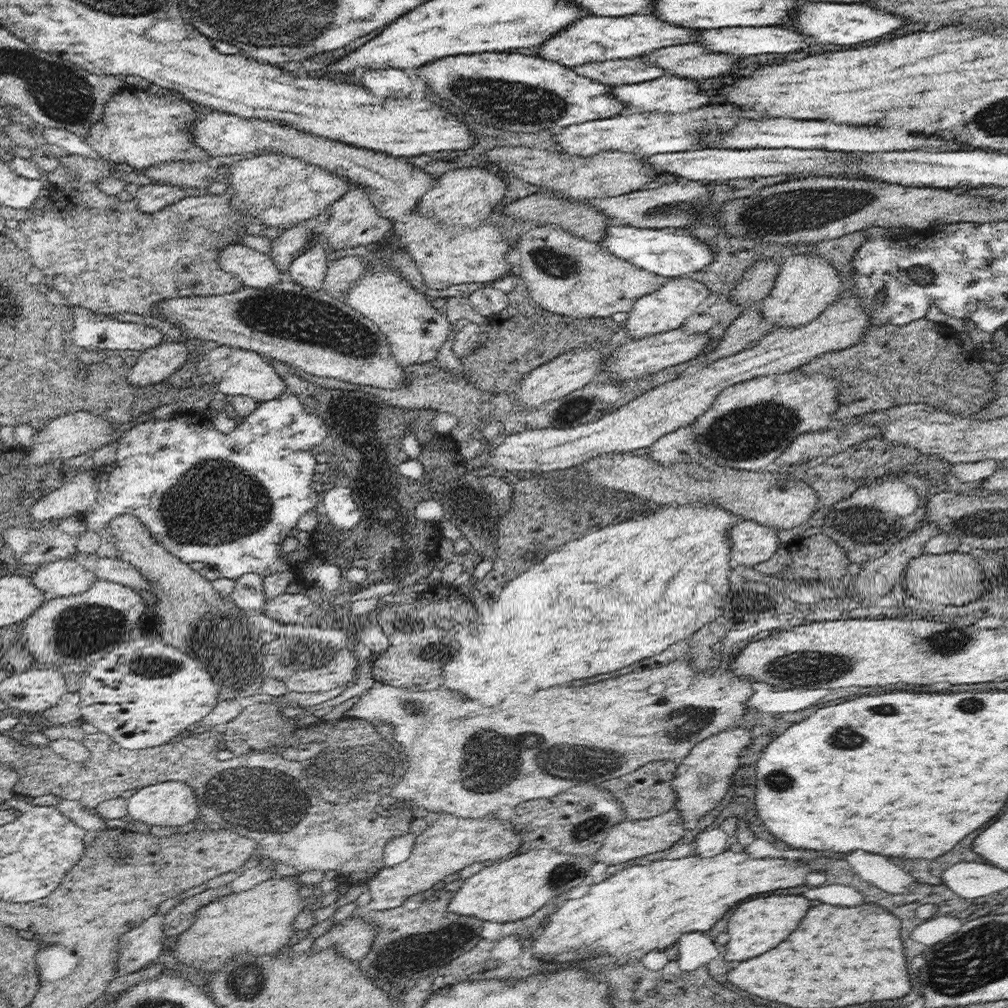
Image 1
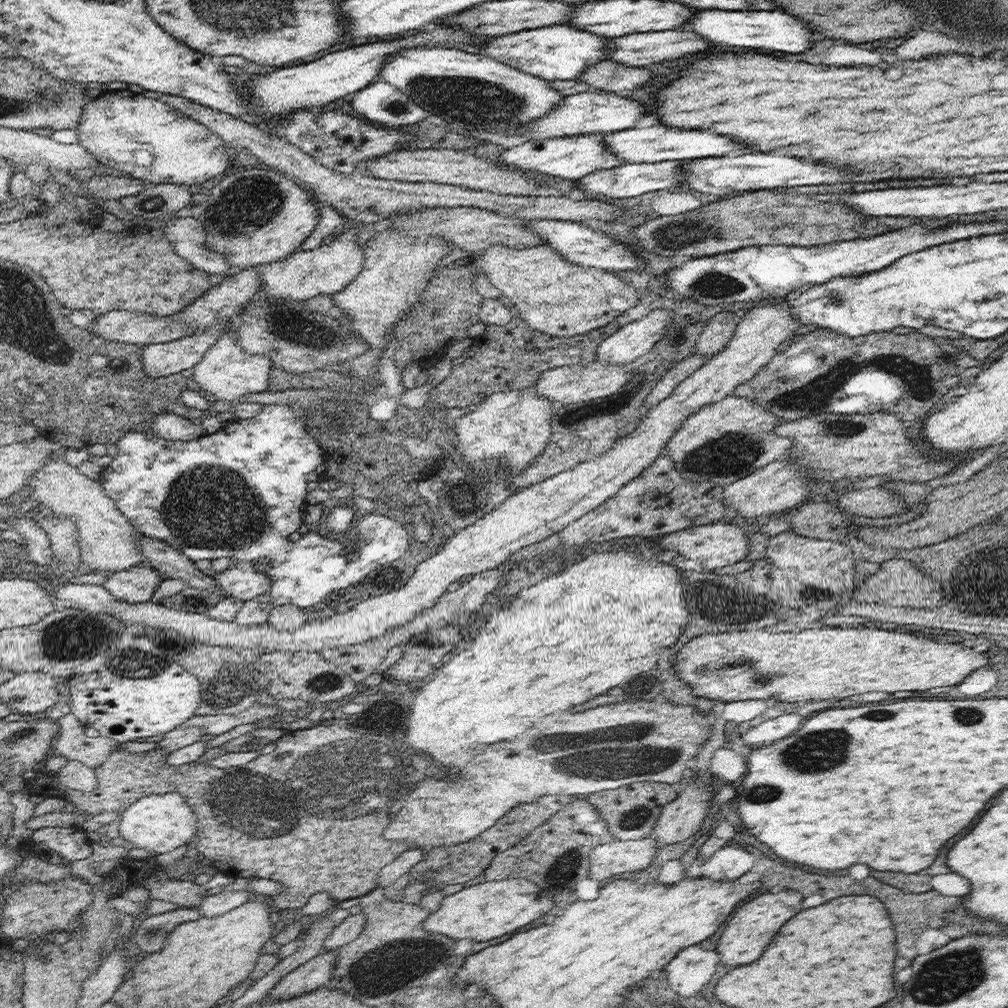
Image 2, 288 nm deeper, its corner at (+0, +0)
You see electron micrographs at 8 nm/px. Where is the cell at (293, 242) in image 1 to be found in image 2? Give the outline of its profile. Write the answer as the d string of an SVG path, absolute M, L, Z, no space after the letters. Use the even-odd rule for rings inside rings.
M255 266L241 268L239 272L229 274L227 278L213 284L203 296L199 296L197 300L187 304L179 314L175 314L183 322L189 322L191 328L197 328L197 334L189 334L189 338L171 340L165 344L149 344L143 348L143 364L145 364L147 374L157 380L161 376L171 376L175 372L181 372L181 370L187 370L187 368L193 368L195 364L199 364L201 358L205 356L205 352L223 336L227 320L235 312L241 312L243 304L249 302L249 298L253 298L261 288L263 288L263 278Z

